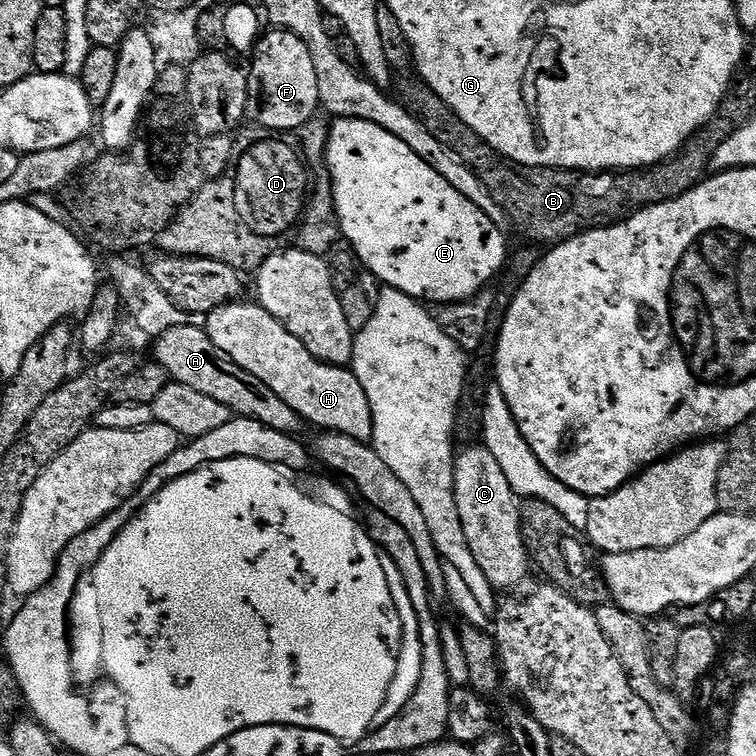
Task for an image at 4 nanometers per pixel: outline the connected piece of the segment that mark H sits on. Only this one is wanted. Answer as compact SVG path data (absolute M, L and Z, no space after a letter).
M230 302L207 313L208 321L203 329L207 332L210 342L214 342L214 346L218 346L222 354L226 354L238 366L242 366L242 370L254 374L258 382L270 386L270 390L274 390L274 394L278 394L278 398L282 398L282 402L286 402L286 406L290 406L290 410L294 410L301 421L309 420L324 432L337 432L355 440L371 441L374 418L370 414L370 402L366 398L366 390L362 390L362 382L358 382L351 367L340 367L320 361L259 302L244 303Z

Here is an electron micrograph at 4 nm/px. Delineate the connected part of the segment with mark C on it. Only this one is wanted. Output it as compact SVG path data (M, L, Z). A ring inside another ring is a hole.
M483 446L459 449L452 470L452 502L454 516L458 521L458 532L466 538L474 562L482 566L482 574L490 578L497 590L516 588L528 576L530 561L520 533L521 501L516 491L506 482L498 458Z

